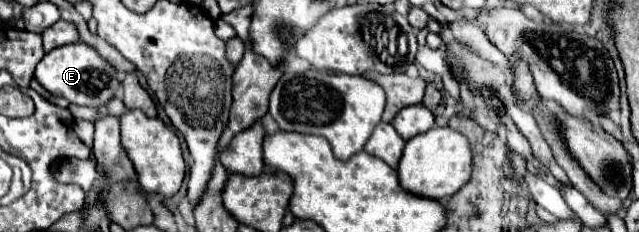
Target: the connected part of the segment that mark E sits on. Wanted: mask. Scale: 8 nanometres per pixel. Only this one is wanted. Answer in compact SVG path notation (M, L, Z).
M73 43L63 45L53 51L49 51L35 69L35 79L53 95L65 97L69 103L75 105L87 105L97 107L109 101L113 95L119 93L119 79L115 75L115 69L107 65L107 61L89 45L85 43Z

